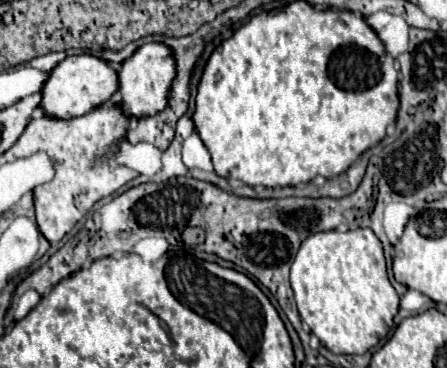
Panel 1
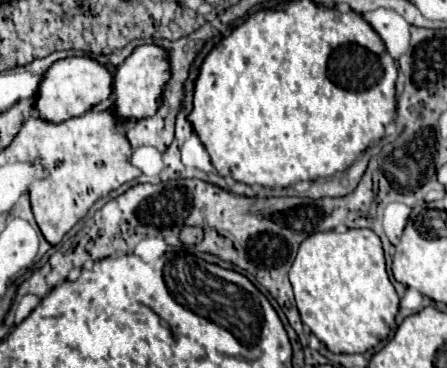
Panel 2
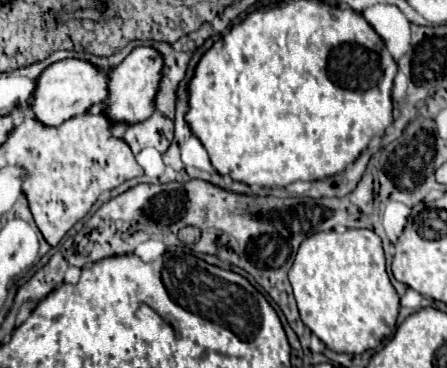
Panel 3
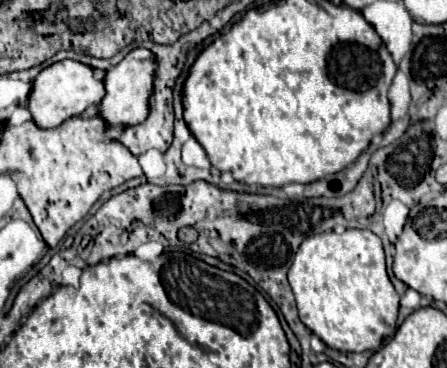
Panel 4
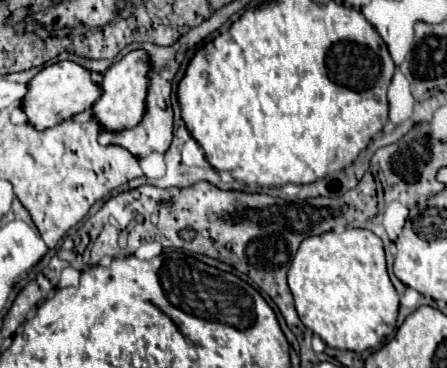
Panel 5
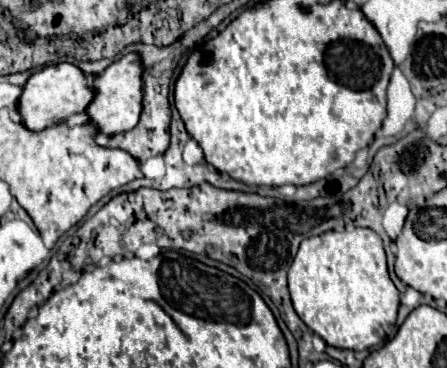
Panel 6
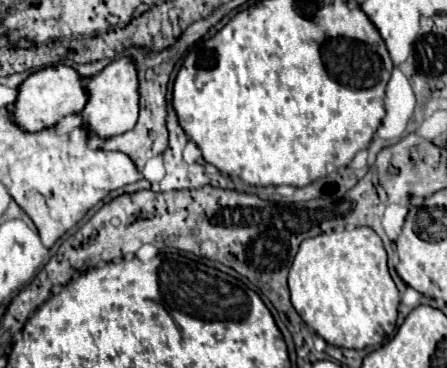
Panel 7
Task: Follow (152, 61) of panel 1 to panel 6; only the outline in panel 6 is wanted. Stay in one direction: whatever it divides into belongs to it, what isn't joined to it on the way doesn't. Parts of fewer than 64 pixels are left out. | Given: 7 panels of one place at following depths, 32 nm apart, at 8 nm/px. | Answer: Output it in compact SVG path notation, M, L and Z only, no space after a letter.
M126 54L120 60L114 60L102 74L94 78L92 90L94 98L92 104L88 104L86 114L96 130L106 136L132 130L142 112L142 64L138 54Z

